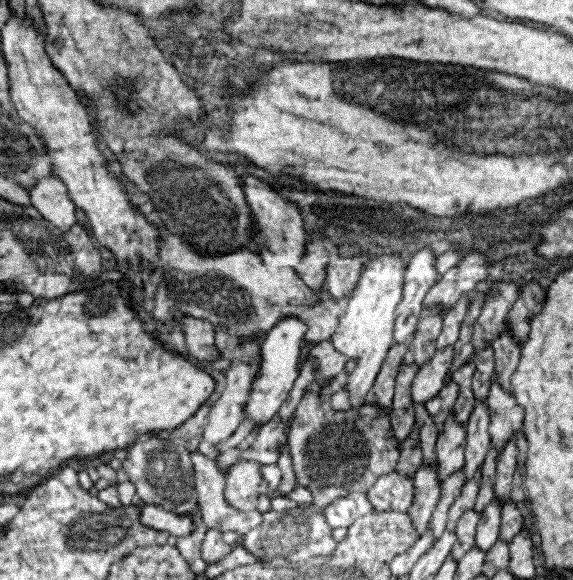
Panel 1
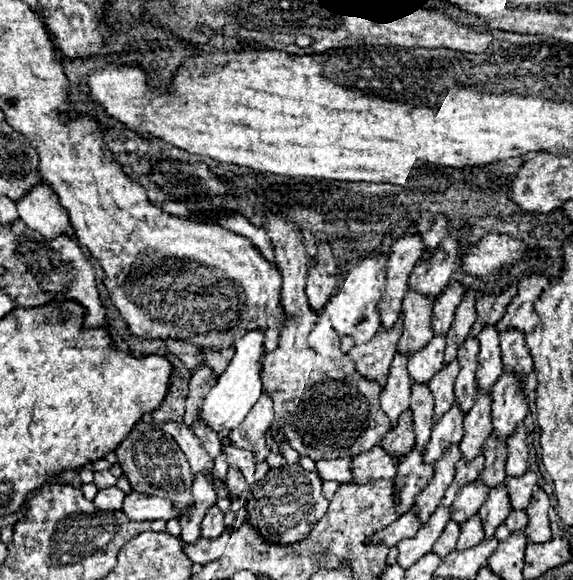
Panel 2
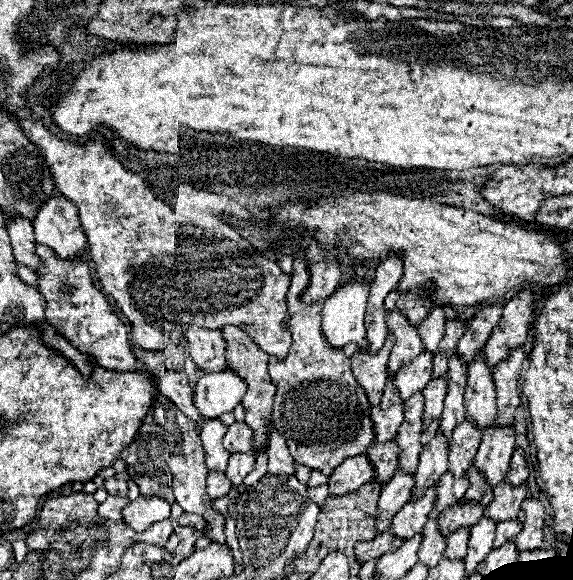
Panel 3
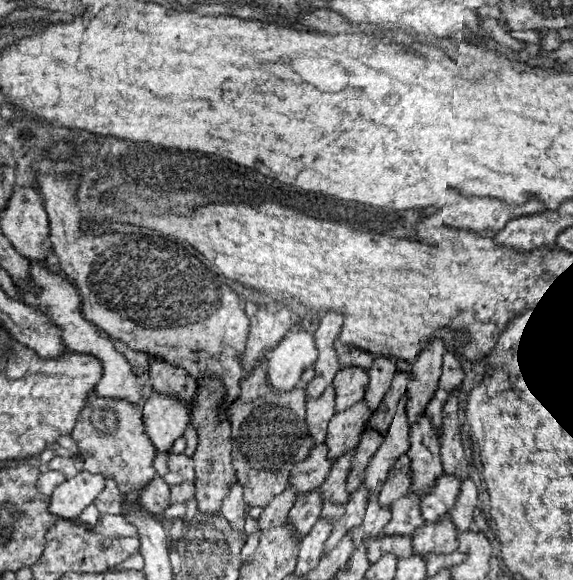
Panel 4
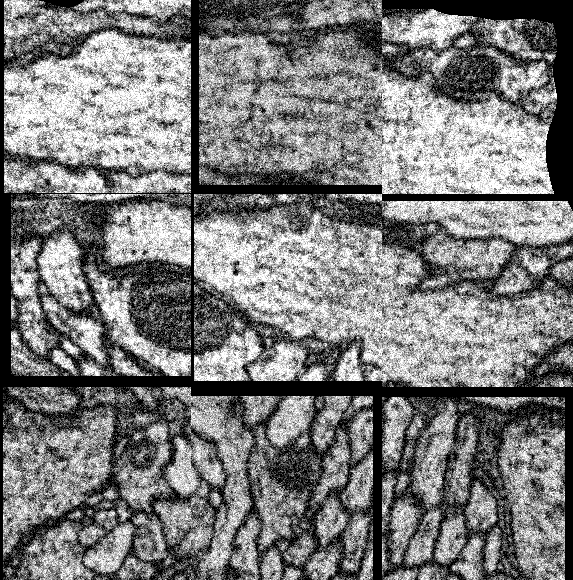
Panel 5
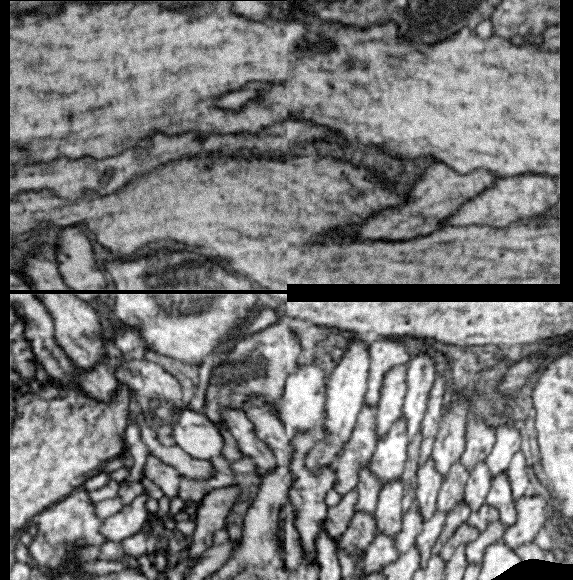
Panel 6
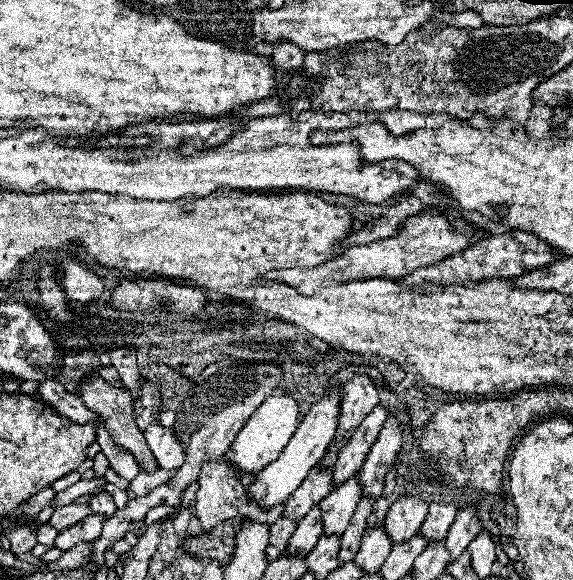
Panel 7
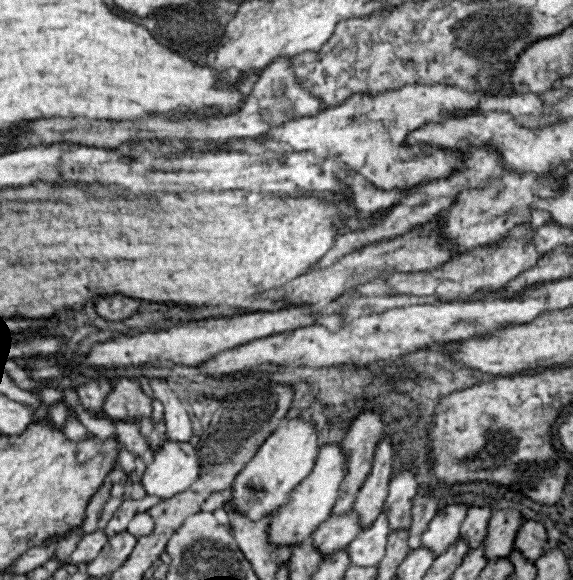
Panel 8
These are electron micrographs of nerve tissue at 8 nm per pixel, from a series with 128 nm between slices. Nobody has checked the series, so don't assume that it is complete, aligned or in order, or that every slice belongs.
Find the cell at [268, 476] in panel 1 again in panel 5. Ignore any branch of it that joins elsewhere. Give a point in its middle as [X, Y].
[199, 512]

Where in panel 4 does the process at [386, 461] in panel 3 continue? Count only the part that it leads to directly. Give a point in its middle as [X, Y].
[308, 511]

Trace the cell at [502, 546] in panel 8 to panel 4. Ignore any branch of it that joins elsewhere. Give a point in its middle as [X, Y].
[453, 456]

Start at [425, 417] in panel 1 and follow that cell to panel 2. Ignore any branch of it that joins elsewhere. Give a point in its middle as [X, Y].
[422, 403]

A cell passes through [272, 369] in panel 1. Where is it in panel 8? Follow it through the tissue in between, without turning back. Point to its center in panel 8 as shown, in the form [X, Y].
[174, 467]

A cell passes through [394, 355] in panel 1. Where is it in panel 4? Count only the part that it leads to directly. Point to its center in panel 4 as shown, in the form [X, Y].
[319, 412]

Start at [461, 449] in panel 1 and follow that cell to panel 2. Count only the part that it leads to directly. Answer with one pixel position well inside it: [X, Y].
[450, 430]

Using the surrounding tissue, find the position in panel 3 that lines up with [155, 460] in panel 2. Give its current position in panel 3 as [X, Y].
[161, 461]

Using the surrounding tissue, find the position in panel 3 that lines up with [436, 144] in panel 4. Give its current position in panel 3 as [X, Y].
[470, 108]

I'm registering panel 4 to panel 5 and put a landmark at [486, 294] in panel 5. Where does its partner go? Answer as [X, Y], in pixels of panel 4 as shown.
[471, 259]

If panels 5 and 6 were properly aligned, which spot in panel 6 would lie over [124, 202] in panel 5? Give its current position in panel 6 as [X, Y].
[100, 179]

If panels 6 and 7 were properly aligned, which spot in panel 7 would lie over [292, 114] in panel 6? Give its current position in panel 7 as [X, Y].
[337, 154]

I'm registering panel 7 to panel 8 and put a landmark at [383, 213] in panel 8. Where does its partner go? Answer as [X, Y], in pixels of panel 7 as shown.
[369, 220]

